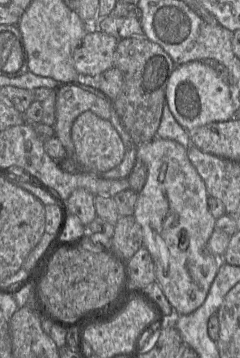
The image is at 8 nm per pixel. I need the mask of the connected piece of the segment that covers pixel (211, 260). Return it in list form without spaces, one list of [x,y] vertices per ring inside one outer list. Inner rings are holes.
[[[154,138],[137,147],[136,158],[147,166],[147,179],[138,193],[134,210],[134,217],[143,231],[143,245],[153,258],[156,281],[176,314],[190,314],[204,303],[222,263],[222,259],[210,253],[207,247],[216,219],[208,208],[209,195],[205,183],[190,162],[187,148],[174,140]]]

